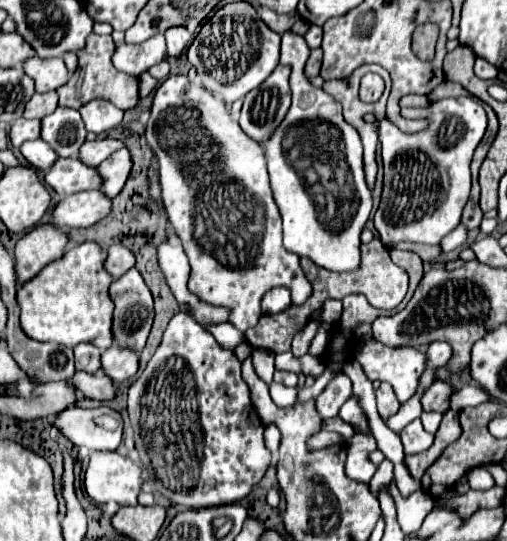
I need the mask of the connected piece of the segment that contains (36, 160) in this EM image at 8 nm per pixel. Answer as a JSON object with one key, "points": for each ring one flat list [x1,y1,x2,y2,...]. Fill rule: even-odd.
{"points":[[42,139,26,141,26,145,22,145,20,151,40,171,48,171,54,165,54,161,58,159,54,149,50,149,50,145,46,145]]}

